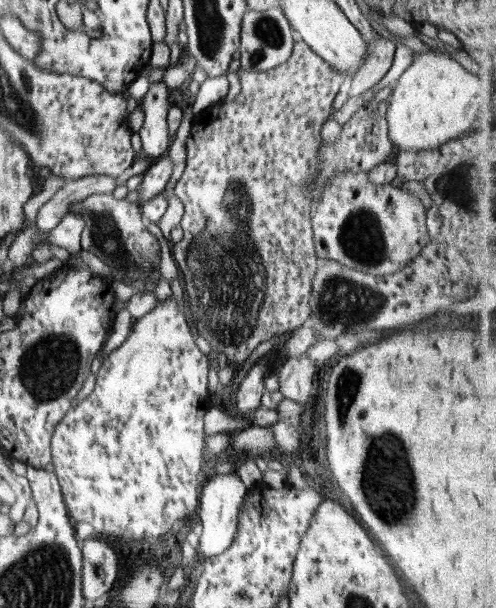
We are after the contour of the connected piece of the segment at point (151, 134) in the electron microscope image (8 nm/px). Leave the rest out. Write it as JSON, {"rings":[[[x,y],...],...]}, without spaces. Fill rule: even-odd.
{"rings":[[[159,77],[150,81],[149,90],[142,100],[144,123],[139,129],[142,142],[142,157],[156,161],[167,155],[172,139],[168,135],[168,121],[166,116],[172,107],[168,97],[168,86],[164,79]]]}

